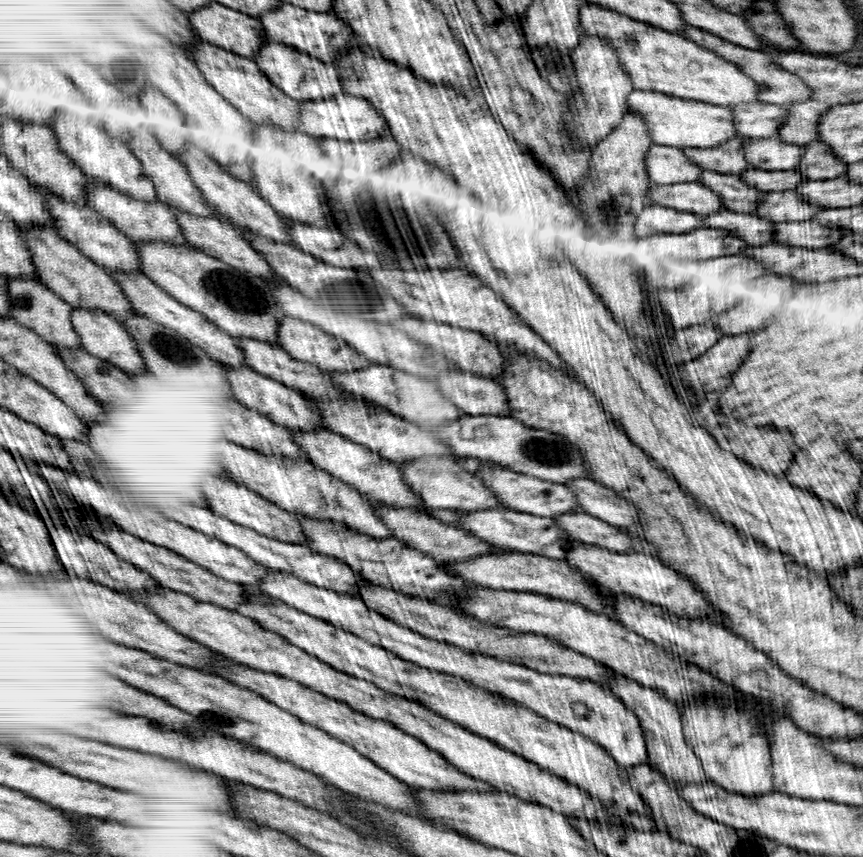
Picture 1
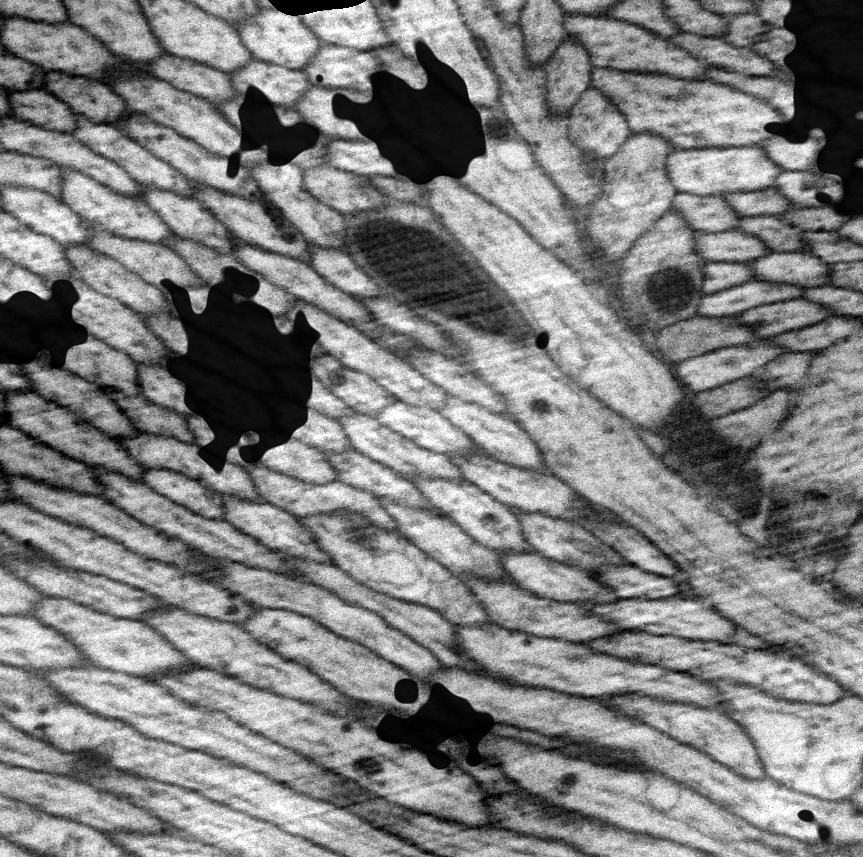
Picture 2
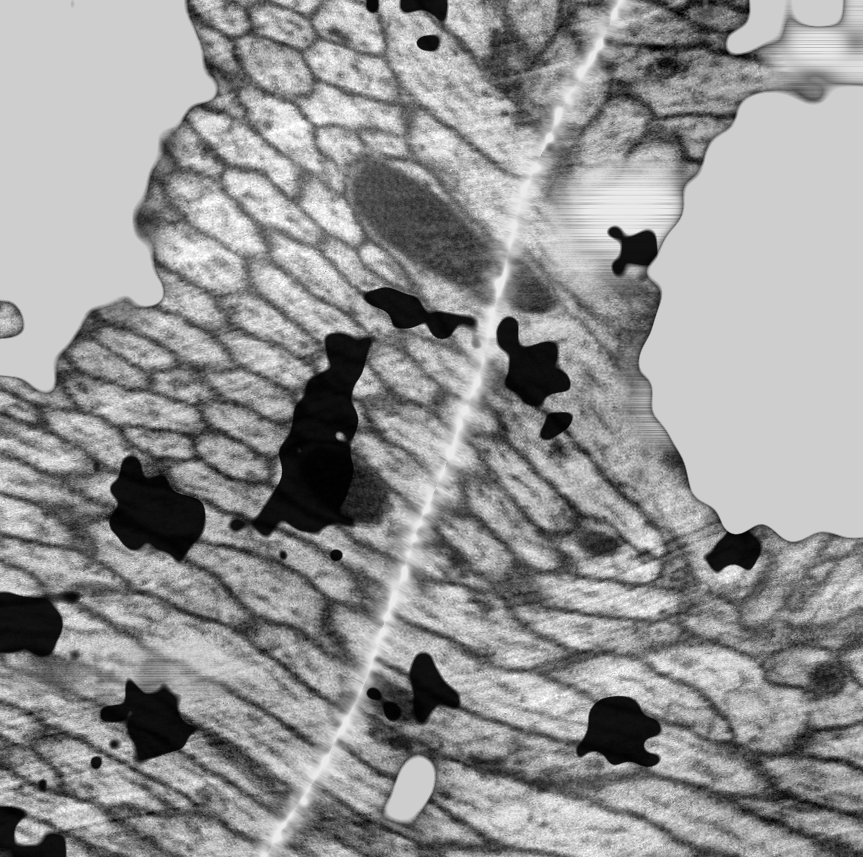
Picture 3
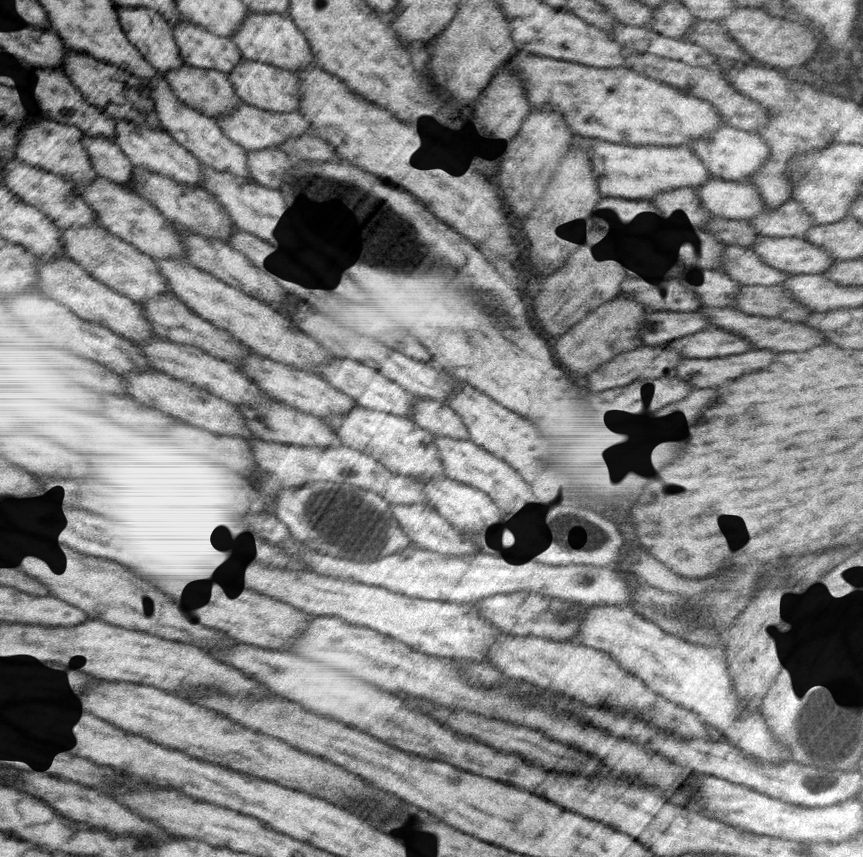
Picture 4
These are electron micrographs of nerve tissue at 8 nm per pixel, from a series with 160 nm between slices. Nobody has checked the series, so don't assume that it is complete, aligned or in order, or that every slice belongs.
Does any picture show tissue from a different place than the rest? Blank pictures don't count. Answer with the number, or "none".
none

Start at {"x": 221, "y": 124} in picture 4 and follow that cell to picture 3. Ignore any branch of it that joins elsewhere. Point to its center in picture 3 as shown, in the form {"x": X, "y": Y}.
{"x": 325, "y": 105}

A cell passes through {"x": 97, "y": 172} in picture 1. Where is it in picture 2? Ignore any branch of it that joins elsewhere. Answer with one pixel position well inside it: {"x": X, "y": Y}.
{"x": 122, "y": 215}

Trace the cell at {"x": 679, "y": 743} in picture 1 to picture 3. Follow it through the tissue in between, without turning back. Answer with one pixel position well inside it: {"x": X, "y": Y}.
{"x": 616, "y": 680}

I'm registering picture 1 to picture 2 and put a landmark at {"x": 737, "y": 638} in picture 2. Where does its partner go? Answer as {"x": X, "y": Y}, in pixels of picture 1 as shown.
{"x": 664, "y": 589}

